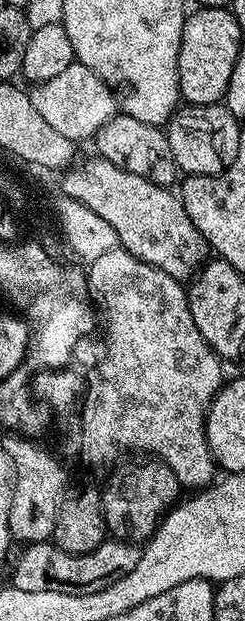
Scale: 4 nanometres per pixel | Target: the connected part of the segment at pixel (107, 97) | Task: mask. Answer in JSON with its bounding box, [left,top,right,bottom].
[30,64,117,143]

